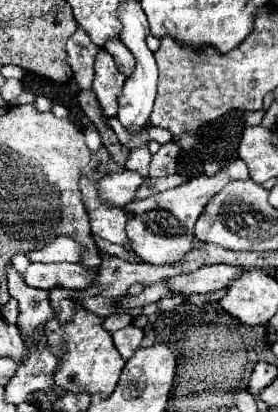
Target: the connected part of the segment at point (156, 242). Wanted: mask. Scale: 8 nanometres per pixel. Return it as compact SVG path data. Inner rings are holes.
M234 160L232 164L228 164L224 170L216 172L214 176L198 176L192 178L176 188L158 192L146 200L132 200L130 204L126 204L126 214L128 214L128 222L126 222L126 234L130 238L132 250L142 258L142 262L146 264L176 264L180 262L194 246L194 224L196 218L202 214L204 206L208 204L208 200L222 190L224 184L228 184L230 180L244 180L250 178L248 176L248 168L244 166L242 160Z

